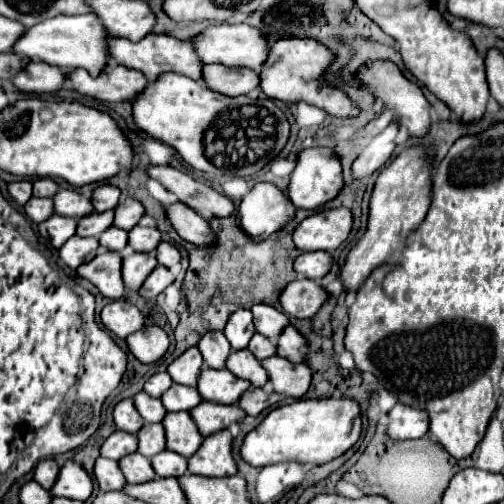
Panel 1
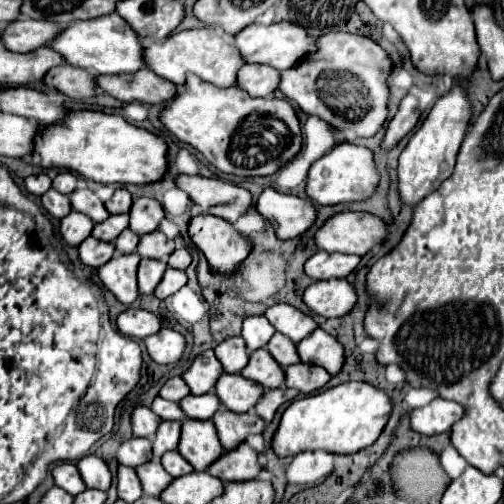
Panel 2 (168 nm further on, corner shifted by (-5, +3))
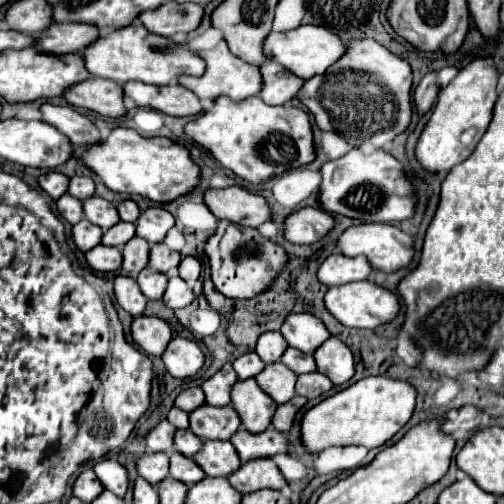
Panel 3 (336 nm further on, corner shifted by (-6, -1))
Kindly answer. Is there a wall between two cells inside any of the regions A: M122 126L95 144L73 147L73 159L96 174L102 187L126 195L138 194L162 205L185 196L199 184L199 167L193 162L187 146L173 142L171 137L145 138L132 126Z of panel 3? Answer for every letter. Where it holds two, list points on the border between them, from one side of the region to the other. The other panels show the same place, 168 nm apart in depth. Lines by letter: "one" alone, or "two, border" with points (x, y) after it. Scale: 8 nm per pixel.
A: one

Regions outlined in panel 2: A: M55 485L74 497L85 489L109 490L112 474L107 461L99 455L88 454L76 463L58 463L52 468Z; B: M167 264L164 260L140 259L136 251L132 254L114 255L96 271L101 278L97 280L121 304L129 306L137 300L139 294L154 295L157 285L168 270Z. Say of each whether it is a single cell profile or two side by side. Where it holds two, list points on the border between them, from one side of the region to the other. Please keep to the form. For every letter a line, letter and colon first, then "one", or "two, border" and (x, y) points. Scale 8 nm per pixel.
A: two, border (76, 463), (77, 471), (87, 488)
B: two, border (140, 259), (136, 271), (137, 290), (140, 293)

